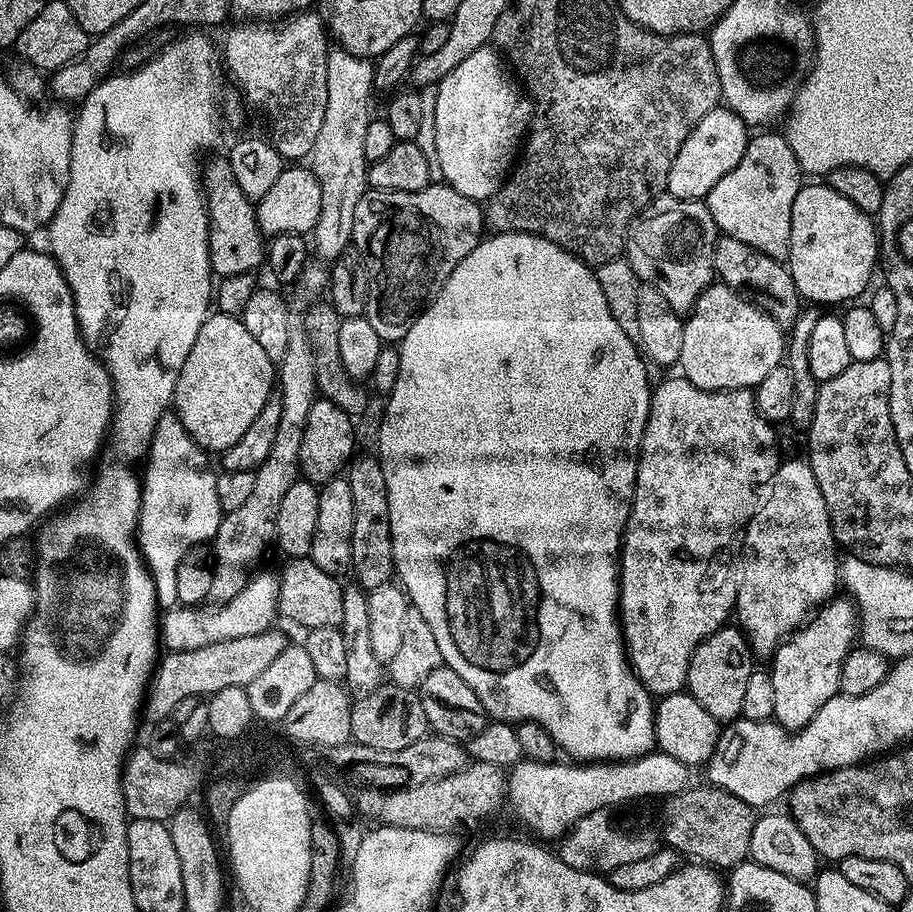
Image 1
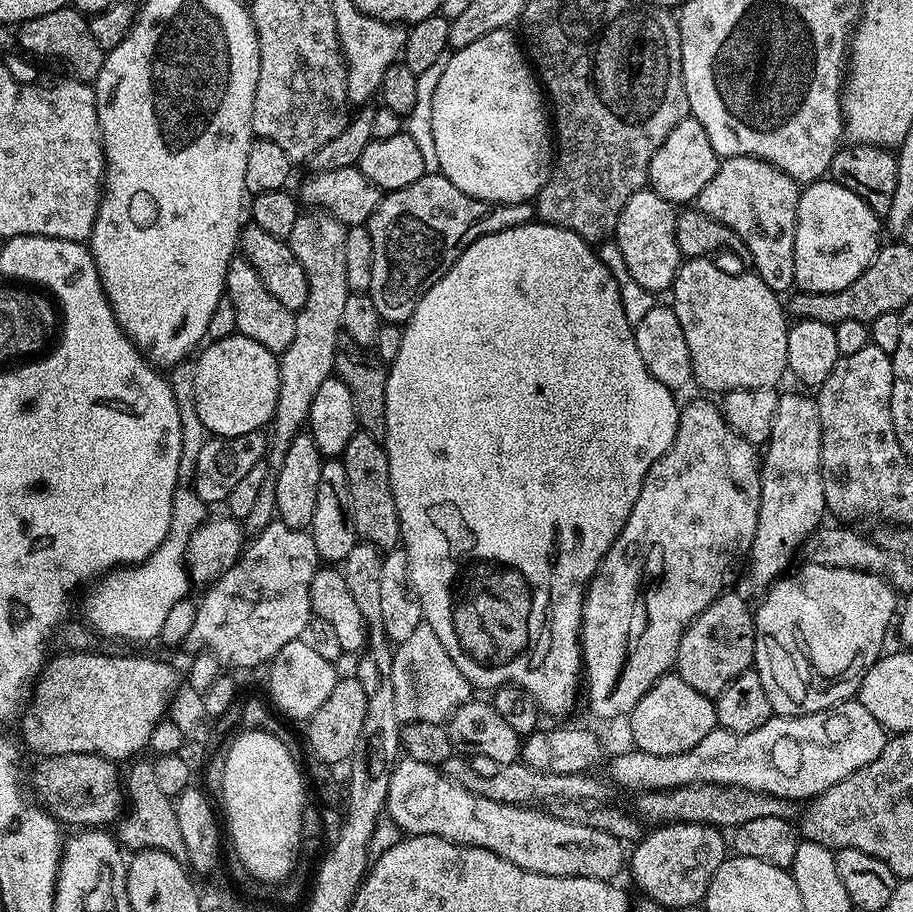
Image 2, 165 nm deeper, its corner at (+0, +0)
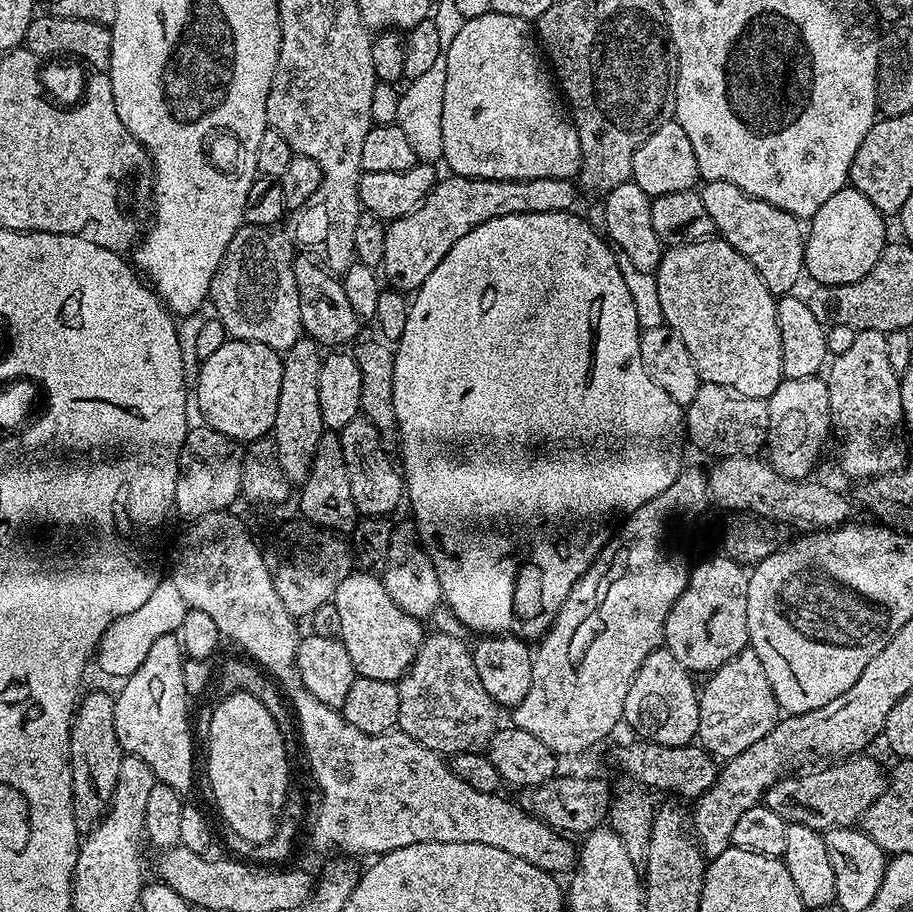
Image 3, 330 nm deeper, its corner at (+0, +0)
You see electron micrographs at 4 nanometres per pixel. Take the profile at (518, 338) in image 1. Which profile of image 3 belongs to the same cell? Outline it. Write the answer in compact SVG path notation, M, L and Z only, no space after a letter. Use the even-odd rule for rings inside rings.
M571 211L567 212L547 212L546 214L510 214L502 218L494 218L466 234L466 238L458 238L454 246L434 266L434 274L422 282L422 286L417 288L411 297L408 306L408 317L406 318L406 330L402 330L402 338L394 348L394 414L396 415L396 429L400 431L400 450L399 459L404 459L402 463L402 475L406 489L406 504L412 507L411 519L414 521L421 544L424 545L425 552L432 560L434 570L438 574L440 583L440 595L443 603L448 604L448 608L476 634L487 634L489 636L516 636L517 639L525 642L536 642L548 631L548 627L554 623L560 607L566 602L572 587L579 582L586 574L586 570L596 561L600 555L601 545L597 544L572 544L572 524L584 524L587 520L604 520L607 516L620 516L627 518L633 512L638 511L646 502L658 498L680 477L682 465L680 465L680 455L686 448L686 412L662 386L658 386L646 374L642 366L640 357L640 333L642 331L638 322L638 313L634 310L634 298L630 298L630 290L626 290L626 278L622 278L622 270L618 270L616 261L617 253L613 245L601 233L588 225L587 219L583 215L572 216Z

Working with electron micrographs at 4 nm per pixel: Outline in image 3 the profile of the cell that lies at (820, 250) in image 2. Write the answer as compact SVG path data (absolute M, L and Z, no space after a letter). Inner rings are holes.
M845 186L842 190L838 190L838 194L834 194L834 198L830 198L823 206L818 206L818 210L810 217L810 223L806 228L806 239L804 241L804 270L810 277L813 276L813 281L816 284L853 284L861 280L866 274L870 274L870 270L874 266L874 262L878 262L878 258L882 254L886 237L884 237L884 224L886 224L885 217L880 215L879 210L874 206L870 206L870 198L866 198L857 188Z

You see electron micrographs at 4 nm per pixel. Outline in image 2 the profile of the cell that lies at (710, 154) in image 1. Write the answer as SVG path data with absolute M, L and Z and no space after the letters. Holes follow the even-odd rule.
M691 118L678 122L674 130L658 146L654 158L650 162L648 171L648 184L651 191L658 193L663 200L669 200L674 206L684 206L687 202L695 201L700 195L702 186L714 178L718 170L721 157L716 155L714 146L710 146L710 138L706 138L706 130L702 130L702 122Z

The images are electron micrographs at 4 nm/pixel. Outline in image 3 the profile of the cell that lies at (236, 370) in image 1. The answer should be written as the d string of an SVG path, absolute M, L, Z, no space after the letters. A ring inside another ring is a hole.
M225 339L215 354L210 354L210 358L203 360L200 373L196 376L194 404L195 407L196 404L200 407L200 412L204 415L203 423L237 442L267 437L274 426L274 414L278 414L278 390L282 390L283 369L281 353L275 352L270 346L262 346L258 342Z

